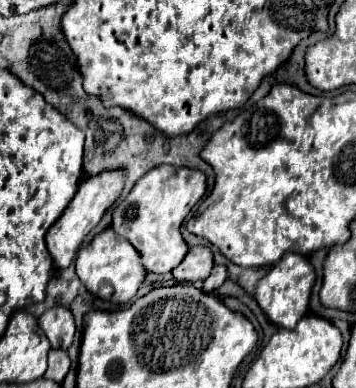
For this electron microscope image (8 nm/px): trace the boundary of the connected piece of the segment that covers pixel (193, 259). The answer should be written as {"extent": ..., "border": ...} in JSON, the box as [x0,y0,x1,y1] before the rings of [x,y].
{"extent":[172,245,214,283],"border":[[[198,245],[198,247],[188,249],[182,263],[172,269],[172,275],[176,281],[194,283],[194,281],[204,281],[210,275],[212,267],[214,267],[212,251],[208,247]]]}

